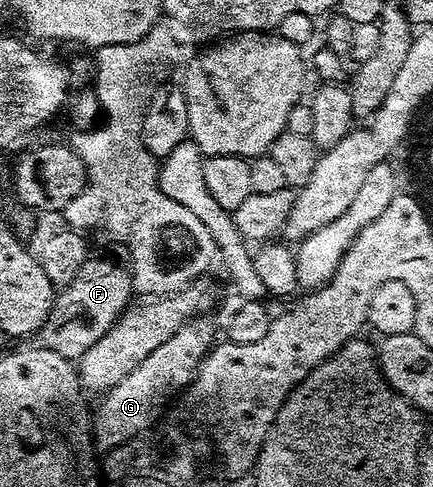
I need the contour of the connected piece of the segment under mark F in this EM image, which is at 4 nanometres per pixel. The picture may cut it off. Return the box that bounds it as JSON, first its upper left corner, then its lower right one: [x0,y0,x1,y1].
[37,256,132,362]

